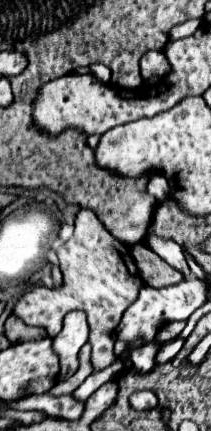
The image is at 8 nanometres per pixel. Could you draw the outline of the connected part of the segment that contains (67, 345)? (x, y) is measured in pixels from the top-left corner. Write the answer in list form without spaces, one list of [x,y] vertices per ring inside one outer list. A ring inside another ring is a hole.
[[[73,310],[63,320],[63,330],[53,338],[53,348],[61,360],[61,372],[58,381],[64,381],[75,374],[79,360],[77,354],[81,346],[87,342],[87,318],[81,310]]]

